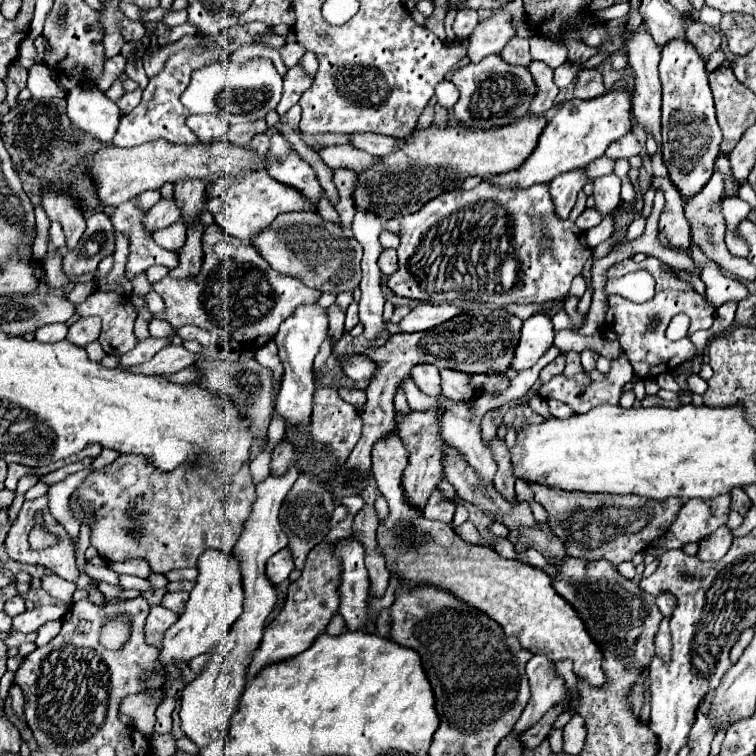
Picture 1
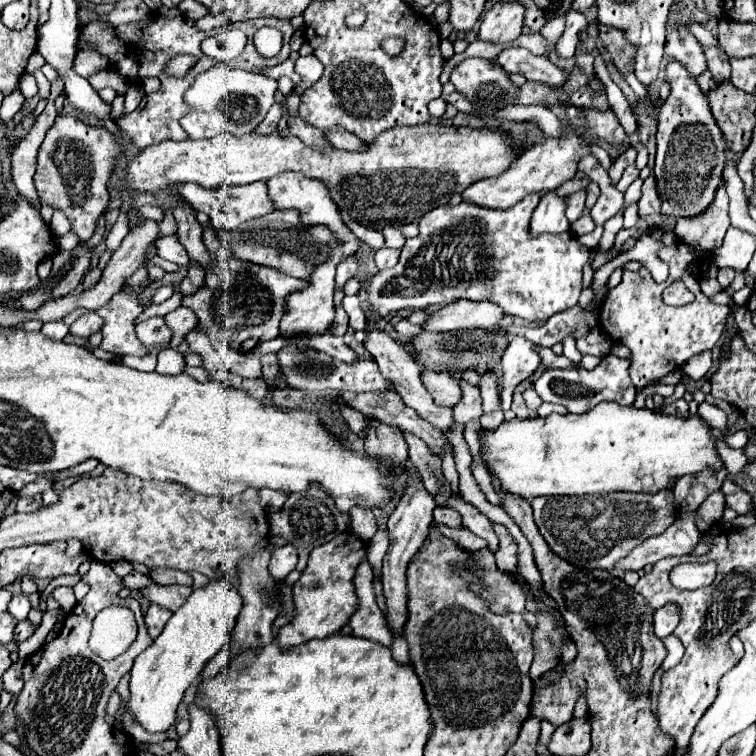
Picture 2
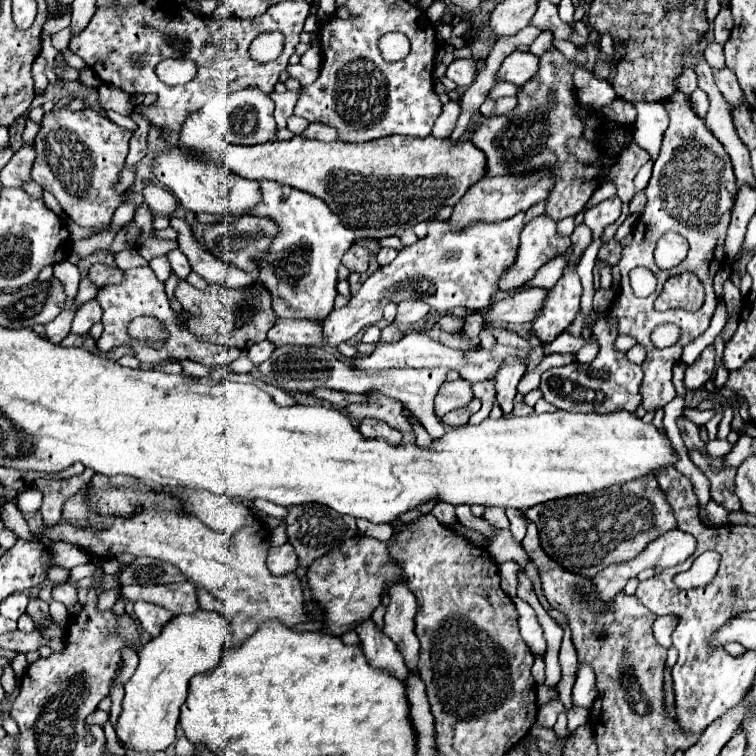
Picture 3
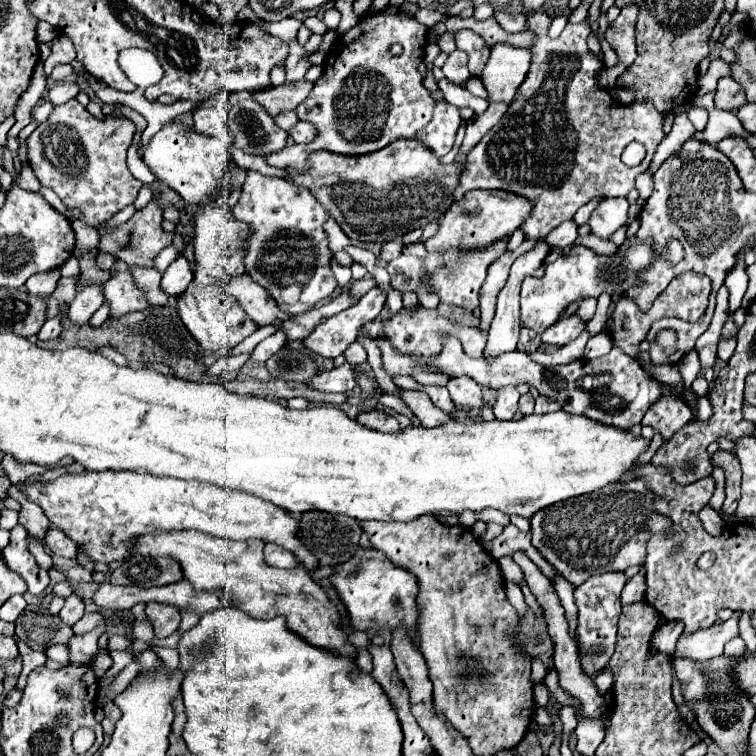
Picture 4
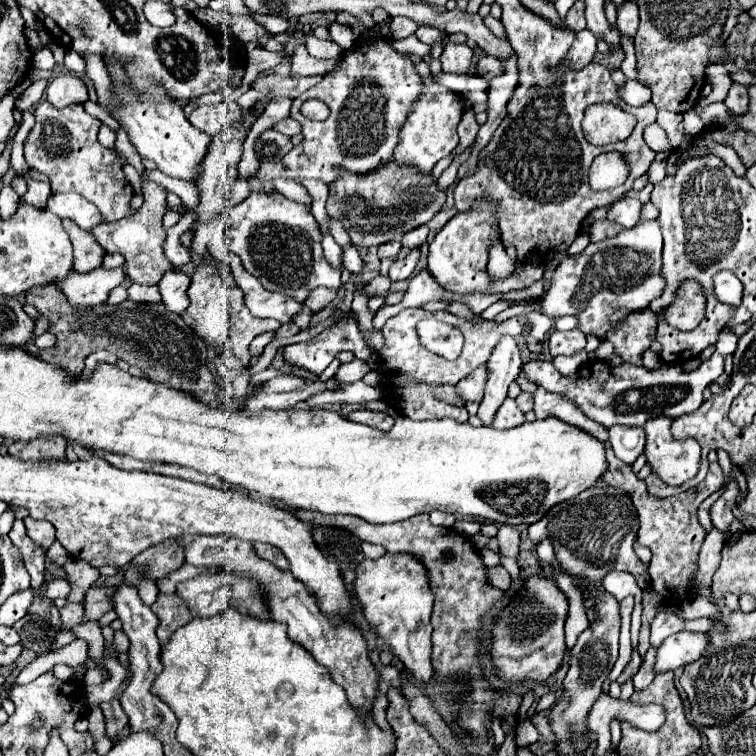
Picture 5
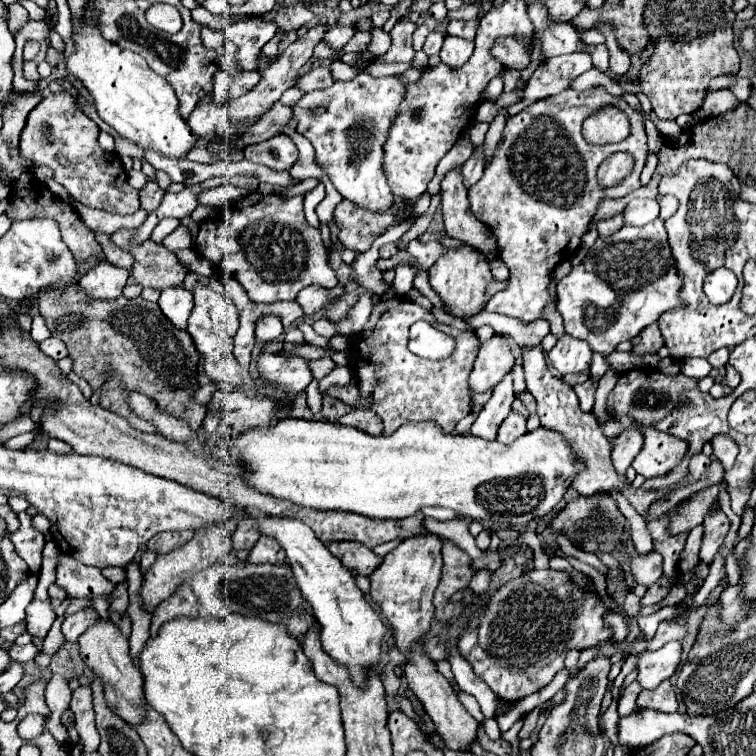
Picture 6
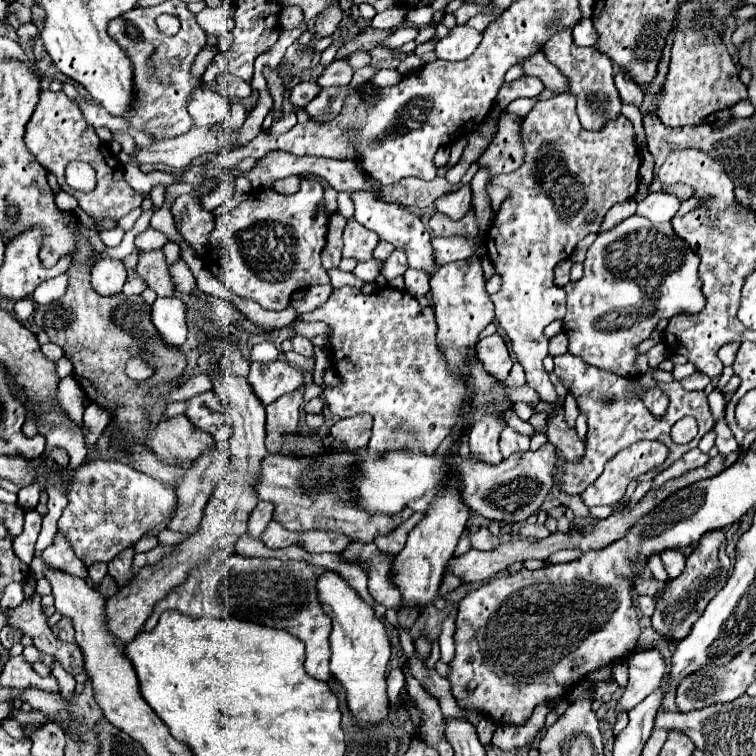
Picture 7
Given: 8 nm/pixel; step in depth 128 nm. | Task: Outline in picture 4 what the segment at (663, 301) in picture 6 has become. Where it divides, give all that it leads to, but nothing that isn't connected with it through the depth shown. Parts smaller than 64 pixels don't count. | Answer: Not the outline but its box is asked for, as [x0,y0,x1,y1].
[520,238,652,334]

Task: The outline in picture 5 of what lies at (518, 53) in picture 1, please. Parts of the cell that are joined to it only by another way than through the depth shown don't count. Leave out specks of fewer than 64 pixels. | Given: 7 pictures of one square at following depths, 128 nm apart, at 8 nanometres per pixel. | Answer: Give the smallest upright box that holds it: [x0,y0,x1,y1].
[458,16,520,178]

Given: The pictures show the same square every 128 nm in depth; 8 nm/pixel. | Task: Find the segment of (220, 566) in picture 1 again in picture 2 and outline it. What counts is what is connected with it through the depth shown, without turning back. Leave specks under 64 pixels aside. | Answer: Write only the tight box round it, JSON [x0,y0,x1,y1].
[130,580,242,732]

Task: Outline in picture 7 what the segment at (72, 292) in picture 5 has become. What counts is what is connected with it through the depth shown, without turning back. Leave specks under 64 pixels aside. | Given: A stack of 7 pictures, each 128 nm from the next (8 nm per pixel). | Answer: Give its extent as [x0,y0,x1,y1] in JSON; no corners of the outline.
[90,258,126,296]

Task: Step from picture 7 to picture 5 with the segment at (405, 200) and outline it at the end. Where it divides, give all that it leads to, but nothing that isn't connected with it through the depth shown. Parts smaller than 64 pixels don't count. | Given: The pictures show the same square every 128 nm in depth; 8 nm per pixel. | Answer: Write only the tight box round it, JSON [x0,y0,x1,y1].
[568,28,596,68]

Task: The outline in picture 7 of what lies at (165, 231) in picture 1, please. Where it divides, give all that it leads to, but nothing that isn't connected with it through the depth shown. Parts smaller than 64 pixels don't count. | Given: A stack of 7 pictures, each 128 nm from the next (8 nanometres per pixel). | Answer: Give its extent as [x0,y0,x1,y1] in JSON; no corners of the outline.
[152,298,186,346]

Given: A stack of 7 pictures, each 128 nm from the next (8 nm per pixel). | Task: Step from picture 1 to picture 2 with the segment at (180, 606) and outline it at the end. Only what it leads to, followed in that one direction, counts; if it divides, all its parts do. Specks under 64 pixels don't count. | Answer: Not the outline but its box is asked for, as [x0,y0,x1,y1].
[140,584,192,612]

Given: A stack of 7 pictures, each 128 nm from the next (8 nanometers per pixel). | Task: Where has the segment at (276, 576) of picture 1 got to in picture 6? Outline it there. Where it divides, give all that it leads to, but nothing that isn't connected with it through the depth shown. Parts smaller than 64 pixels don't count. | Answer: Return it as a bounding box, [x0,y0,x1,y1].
[248,538,284,564]

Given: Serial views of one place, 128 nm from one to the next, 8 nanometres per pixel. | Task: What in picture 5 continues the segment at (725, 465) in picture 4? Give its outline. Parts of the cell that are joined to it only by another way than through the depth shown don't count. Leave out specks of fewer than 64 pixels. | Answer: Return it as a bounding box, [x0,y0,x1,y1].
[710,480,740,532]

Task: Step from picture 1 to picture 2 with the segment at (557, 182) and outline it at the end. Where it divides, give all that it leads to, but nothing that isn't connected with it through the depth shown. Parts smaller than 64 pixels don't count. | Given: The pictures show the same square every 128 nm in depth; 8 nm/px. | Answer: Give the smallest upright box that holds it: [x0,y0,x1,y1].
[530,190,570,234]

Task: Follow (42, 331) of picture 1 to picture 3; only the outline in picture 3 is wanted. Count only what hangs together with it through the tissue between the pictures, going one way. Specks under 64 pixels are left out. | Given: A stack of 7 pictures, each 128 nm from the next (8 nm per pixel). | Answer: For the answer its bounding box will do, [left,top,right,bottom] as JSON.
[44,302,72,344]

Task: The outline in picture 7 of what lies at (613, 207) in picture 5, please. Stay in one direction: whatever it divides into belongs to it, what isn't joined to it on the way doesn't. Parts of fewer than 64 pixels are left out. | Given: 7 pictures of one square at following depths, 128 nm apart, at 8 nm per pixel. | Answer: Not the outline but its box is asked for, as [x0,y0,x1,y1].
[636,192,680,224]

